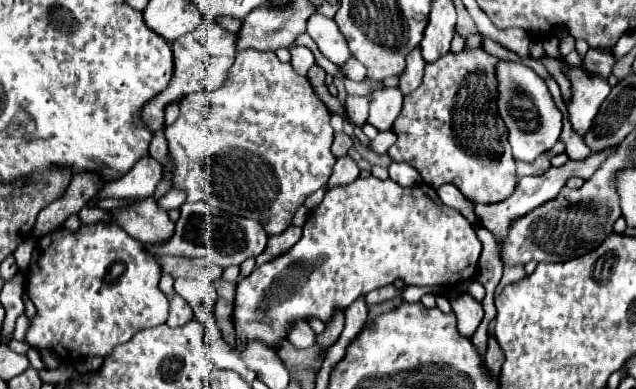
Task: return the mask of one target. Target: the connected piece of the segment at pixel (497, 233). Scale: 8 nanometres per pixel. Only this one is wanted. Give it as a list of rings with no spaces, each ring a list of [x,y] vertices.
[[[617,146],[605,148],[603,152],[593,152],[593,154],[591,154],[589,158],[585,158],[585,160],[567,160],[567,162],[565,162],[563,166],[559,166],[559,168],[551,166],[551,168],[549,168],[545,174],[541,174],[541,176],[525,176],[525,178],[521,178],[521,180],[517,182],[515,192],[513,192],[507,200],[501,200],[501,202],[495,202],[495,204],[479,204],[479,202],[473,202],[473,200],[469,200],[469,202],[471,202],[473,208],[475,208],[475,216],[477,216],[479,224],[485,226],[489,232],[493,232],[493,236],[495,236],[497,240],[501,240],[501,238],[507,234],[507,224],[509,224],[511,220],[515,220],[515,218],[531,212],[533,208],[545,204],[547,200],[555,198],[555,196],[559,194],[559,190],[565,186],[567,178],[579,176],[579,178],[583,178],[583,180],[589,180],[589,178],[595,174],[595,170],[597,170],[615,150],[617,150]]]

